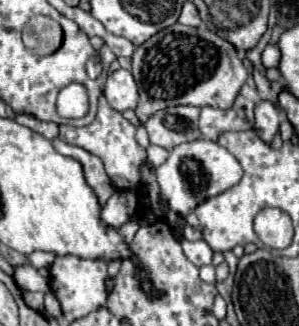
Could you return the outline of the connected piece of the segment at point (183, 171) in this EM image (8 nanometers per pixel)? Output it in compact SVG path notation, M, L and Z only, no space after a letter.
M199 138L195 142L175 146L173 152L169 152L167 162L157 168L157 182L159 182L159 188L163 190L163 196L167 198L169 210L181 216L187 216L187 212L193 210L197 204L201 204L205 198L217 196L233 188L241 180L241 176L243 176L243 170L237 158L217 142L207 138Z

